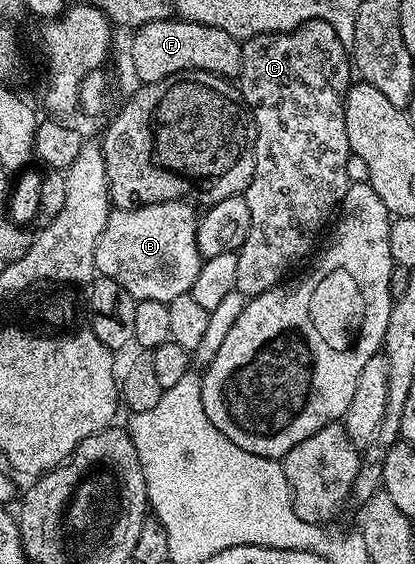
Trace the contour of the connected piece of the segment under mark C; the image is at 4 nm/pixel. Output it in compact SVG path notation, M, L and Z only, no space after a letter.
M324 19L300 23L300 27L287 33L265 33L242 41L236 84L254 116L254 174L244 194L252 223L238 253L234 288L247 299L279 284L285 278L282 276L313 247L326 220L333 218L341 206L342 196L351 184L348 159L352 154L344 123L346 92L352 84L350 73L352 77L351 54L340 43L340 35L332 31L332 23L324 23Z

